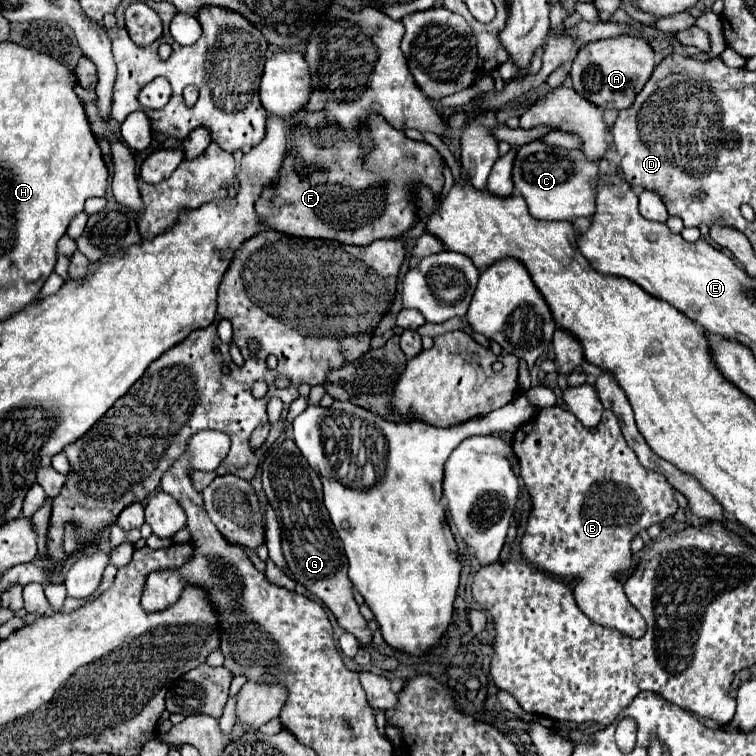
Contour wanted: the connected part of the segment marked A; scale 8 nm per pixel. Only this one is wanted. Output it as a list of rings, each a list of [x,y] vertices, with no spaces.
[[[618,36],[608,40],[596,40],[588,42],[580,48],[570,78],[574,84],[574,90],[584,96],[586,100],[598,104],[600,108],[628,108],[636,94],[642,90],[642,86],[648,82],[654,70],[654,50],[644,38],[638,36]]]

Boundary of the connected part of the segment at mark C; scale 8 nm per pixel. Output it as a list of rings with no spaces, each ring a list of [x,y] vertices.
[[[530,142],[516,150],[512,180],[518,194],[528,204],[528,212],[538,220],[574,220],[594,214],[594,192],[598,164],[588,162],[580,150],[552,148],[542,142]]]

